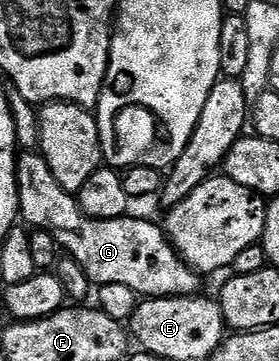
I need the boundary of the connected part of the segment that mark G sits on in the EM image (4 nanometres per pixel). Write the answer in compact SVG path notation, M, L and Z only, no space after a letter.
M22 152L17 159L17 190L19 191L19 217L34 230L52 233L58 246L83 267L87 279L97 287L107 283L123 283L142 298L191 297L198 292L202 278L192 269L169 241L160 224L140 221L134 215L94 221L81 210L77 198L63 191L51 175L51 167L40 152Z

